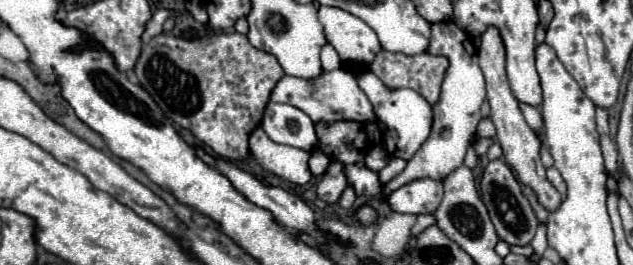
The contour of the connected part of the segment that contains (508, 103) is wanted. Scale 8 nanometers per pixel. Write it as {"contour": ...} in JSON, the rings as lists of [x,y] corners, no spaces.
{"contour":[[[487,27],[481,35],[481,45],[479,45],[479,67],[485,75],[485,83],[487,83],[487,101],[491,105],[491,119],[497,127],[497,139],[503,147],[503,155],[509,163],[509,167],[517,173],[517,179],[521,183],[525,183],[527,187],[531,187],[537,193],[539,203],[547,209],[547,211],[555,211],[561,203],[561,195],[559,191],[547,181],[545,177],[545,167],[541,163],[541,141],[539,137],[531,131],[531,127],[527,125],[521,109],[519,109],[519,101],[515,99],[515,95],[511,93],[509,81],[507,81],[507,73],[505,73],[505,45],[501,39],[501,33],[497,27]]]}

